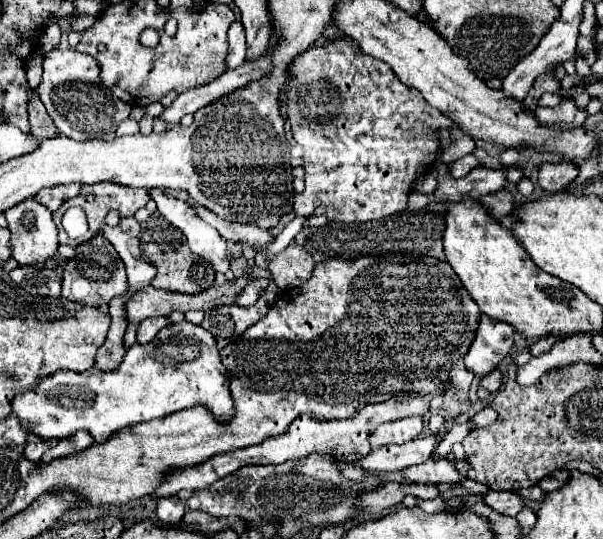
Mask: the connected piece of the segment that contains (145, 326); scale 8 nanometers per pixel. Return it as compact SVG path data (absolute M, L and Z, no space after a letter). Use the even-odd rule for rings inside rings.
M154 316L154 318L142 320L140 326L138 326L138 330L136 330L136 340L138 340L140 344L150 342L150 340L158 334L158 330L164 328L166 324L170 324L170 322L168 322L168 318L164 318L164 316Z

